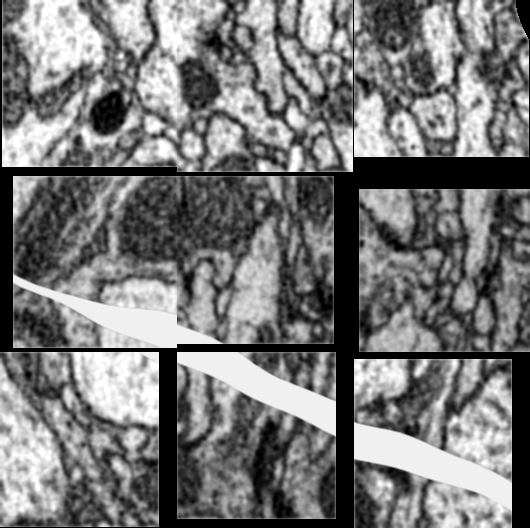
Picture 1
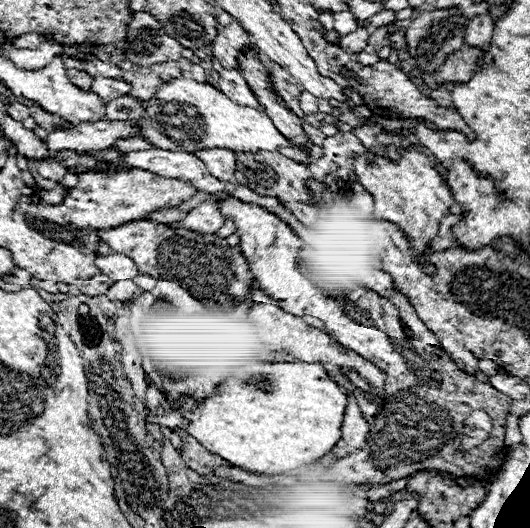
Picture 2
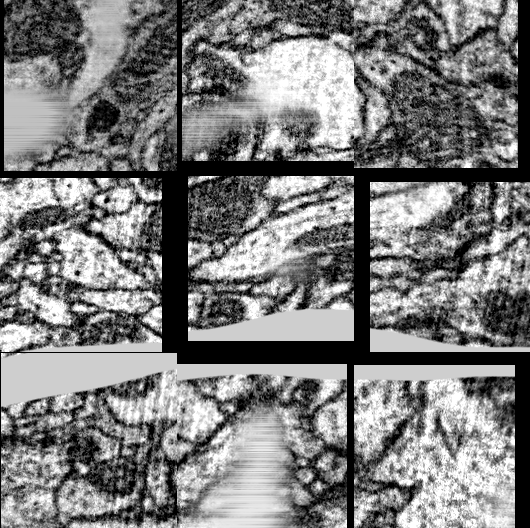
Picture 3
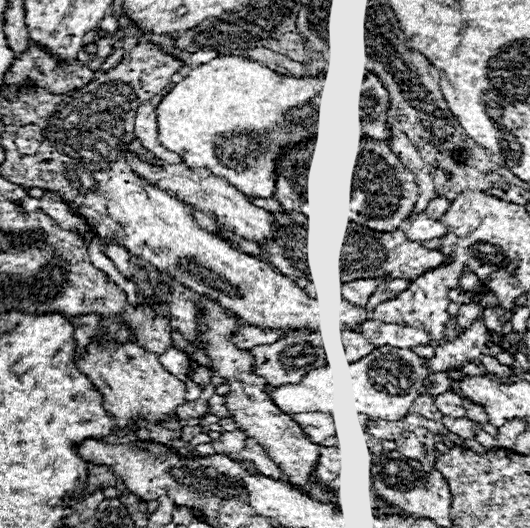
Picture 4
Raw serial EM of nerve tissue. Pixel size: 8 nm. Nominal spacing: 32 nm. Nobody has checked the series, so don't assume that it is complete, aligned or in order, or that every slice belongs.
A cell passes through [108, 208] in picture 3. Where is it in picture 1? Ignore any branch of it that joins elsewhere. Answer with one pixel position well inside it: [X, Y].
[193, 146]

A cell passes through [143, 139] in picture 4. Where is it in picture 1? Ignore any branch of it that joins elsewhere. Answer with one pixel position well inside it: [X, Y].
[133, 438]

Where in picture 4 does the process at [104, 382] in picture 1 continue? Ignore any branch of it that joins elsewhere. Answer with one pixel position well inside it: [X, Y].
[234, 117]

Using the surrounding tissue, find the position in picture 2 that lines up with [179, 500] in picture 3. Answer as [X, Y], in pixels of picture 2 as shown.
[252, 55]

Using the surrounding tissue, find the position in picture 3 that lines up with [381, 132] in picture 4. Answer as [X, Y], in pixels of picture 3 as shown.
[188, 90]

